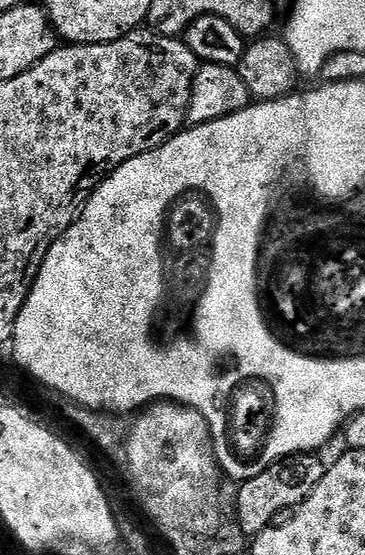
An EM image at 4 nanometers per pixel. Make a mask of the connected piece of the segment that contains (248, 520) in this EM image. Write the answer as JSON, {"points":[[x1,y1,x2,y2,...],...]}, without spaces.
{"points":[[315,452,298,453,277,461,275,465,266,467,262,475,254,475,254,479,243,482,236,491,236,514,245,538,258,536,281,515,300,506,324,477,325,468,326,461]]}

